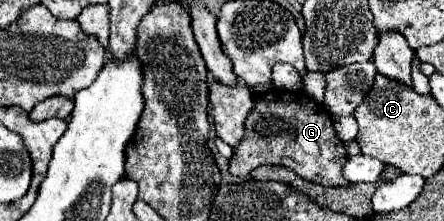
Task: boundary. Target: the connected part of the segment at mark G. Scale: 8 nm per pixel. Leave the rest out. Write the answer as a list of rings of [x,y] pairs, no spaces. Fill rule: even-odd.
[[[268,91],[264,95],[254,97],[254,109],[248,113],[248,117],[244,121],[244,137],[234,147],[234,153],[232,153],[232,159],[228,165],[230,165],[230,173],[236,177],[246,177],[252,169],[256,169],[260,165],[284,165],[284,167],[294,169],[306,181],[320,183],[324,187],[344,187],[344,185],[350,185],[342,175],[342,167],[344,167],[346,159],[348,159],[348,155],[344,149],[344,143],[338,139],[338,135],[332,127],[330,113],[322,105],[314,103],[306,95]]]

